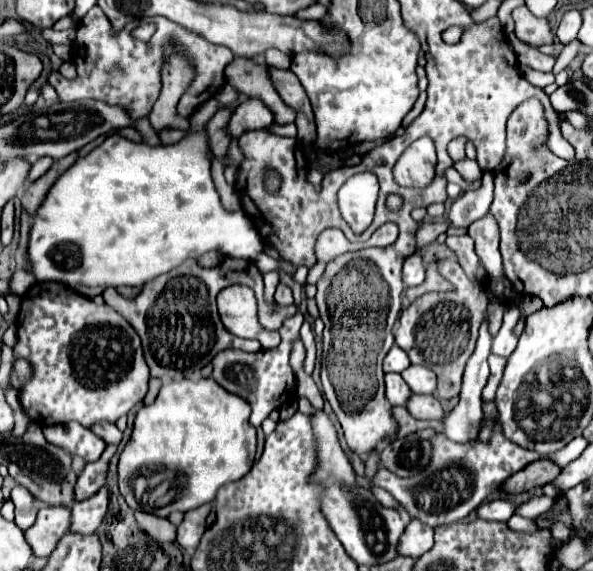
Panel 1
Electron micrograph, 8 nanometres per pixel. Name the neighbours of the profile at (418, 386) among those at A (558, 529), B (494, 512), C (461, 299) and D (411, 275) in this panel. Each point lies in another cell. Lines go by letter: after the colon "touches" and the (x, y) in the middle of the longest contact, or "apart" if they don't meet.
A: apart
B: apart
C: touches (432, 371)
D: apart

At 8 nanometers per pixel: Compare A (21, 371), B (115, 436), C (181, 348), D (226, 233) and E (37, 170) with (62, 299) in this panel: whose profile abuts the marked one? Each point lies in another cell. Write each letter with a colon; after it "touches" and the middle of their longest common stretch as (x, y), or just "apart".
A: touches (30, 365)
B: touches (102, 421)
C: touches (134, 331)
D: touches (56, 281)
E: apart

